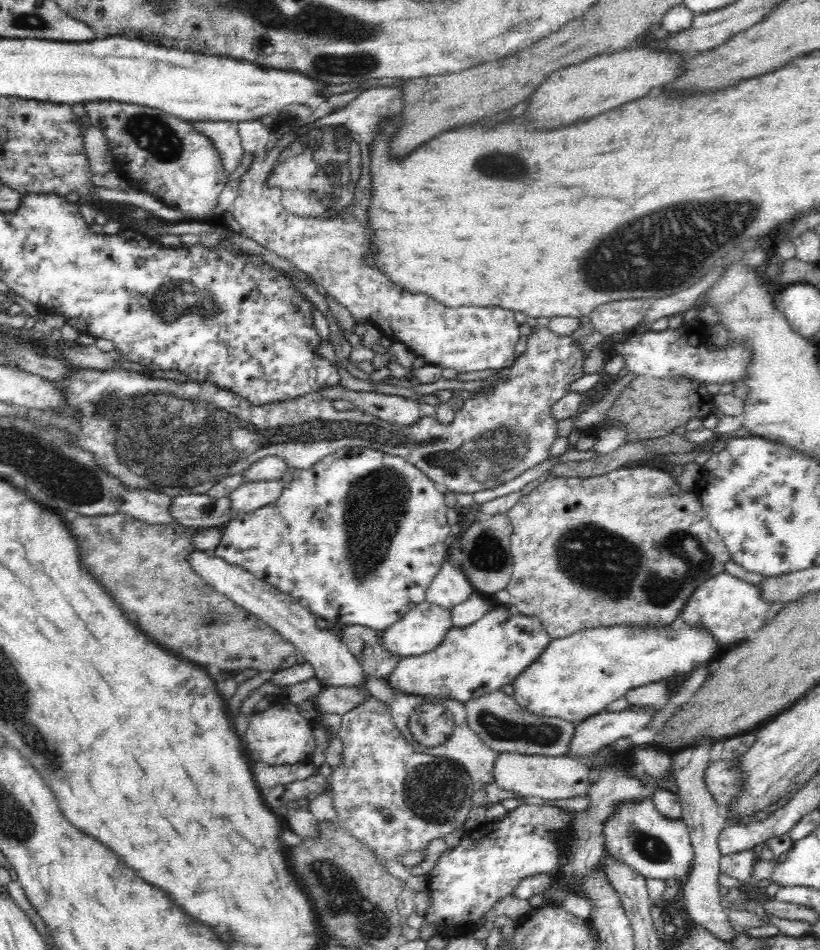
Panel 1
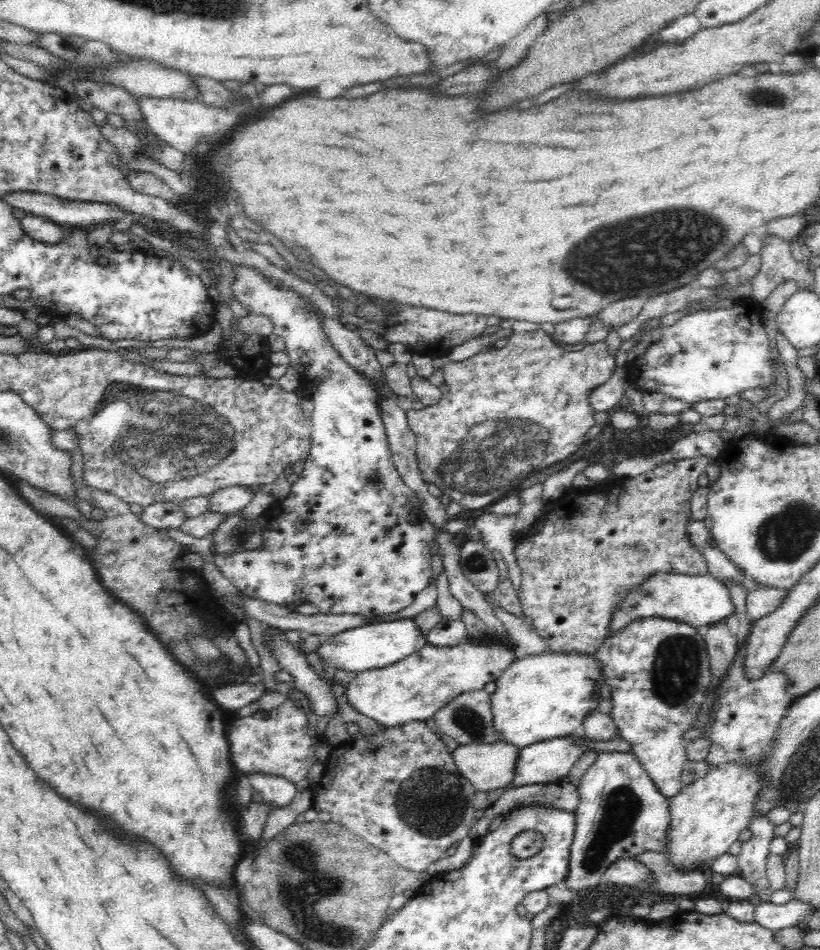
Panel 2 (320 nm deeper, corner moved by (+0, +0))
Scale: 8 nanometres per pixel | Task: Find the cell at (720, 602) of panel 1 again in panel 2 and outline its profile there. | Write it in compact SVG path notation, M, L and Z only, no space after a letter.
M654 572L644 582L628 588L628 594L616 604L612 614L609 632L611 635L623 630L630 622L642 618L662 618L690 624L696 630L724 621L734 615L734 604L728 587L712 575L676 574L675 572Z

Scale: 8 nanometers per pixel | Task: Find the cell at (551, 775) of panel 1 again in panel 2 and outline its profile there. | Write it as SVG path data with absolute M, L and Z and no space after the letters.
M502 740L488 744L458 743L450 755L457 772L470 781L475 792L486 793L510 786L518 749Z

